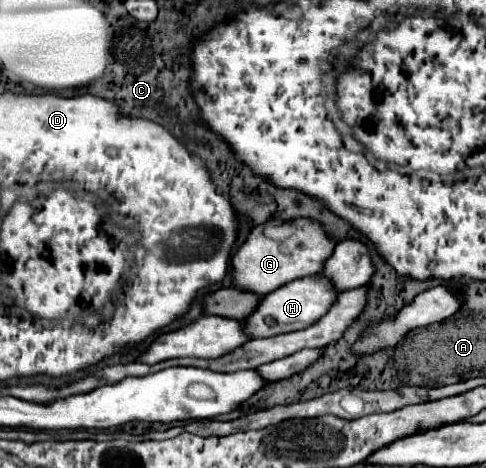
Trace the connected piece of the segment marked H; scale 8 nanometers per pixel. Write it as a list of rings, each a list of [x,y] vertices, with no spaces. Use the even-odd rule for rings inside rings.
[[[323,275],[295,279],[279,289],[275,289],[267,297],[263,295],[263,301],[259,301],[259,307],[255,309],[255,313],[251,313],[251,317],[245,319],[247,333],[257,339],[257,337],[273,337],[279,333],[305,329],[305,327],[313,325],[313,321],[319,321],[319,317],[323,317],[327,313],[327,309],[331,309],[331,303],[335,303],[335,295],[339,295],[339,291]]]

